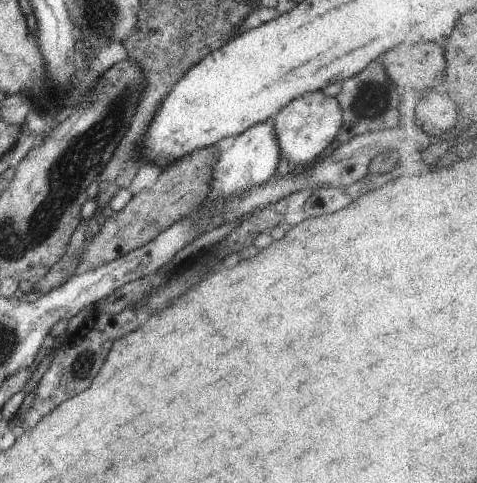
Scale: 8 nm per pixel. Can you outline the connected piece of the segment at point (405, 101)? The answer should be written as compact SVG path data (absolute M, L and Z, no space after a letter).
M381 59L369 63L359 74L341 81L341 92L337 95L342 110L342 125L337 140L343 144L353 137L378 130L387 130L402 125L405 114L414 103L388 77Z

